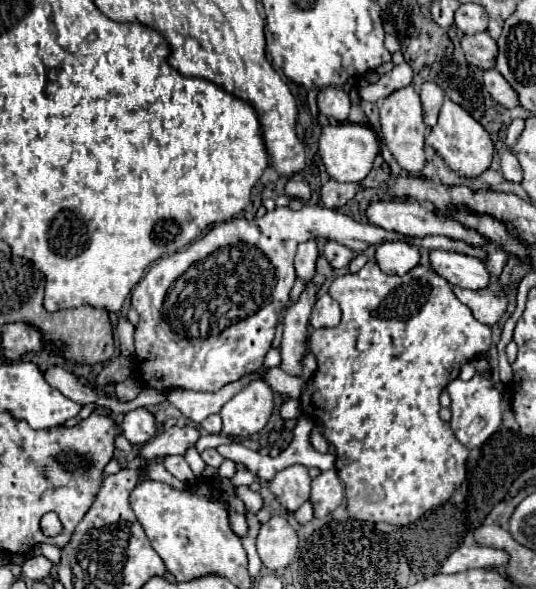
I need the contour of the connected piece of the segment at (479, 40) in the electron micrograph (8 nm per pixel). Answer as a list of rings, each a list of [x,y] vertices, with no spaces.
[[[487,31],[475,33],[475,35],[465,35],[461,41],[463,53],[467,61],[483,71],[489,67],[495,67],[495,57],[497,57],[497,43],[495,39],[489,37]]]

